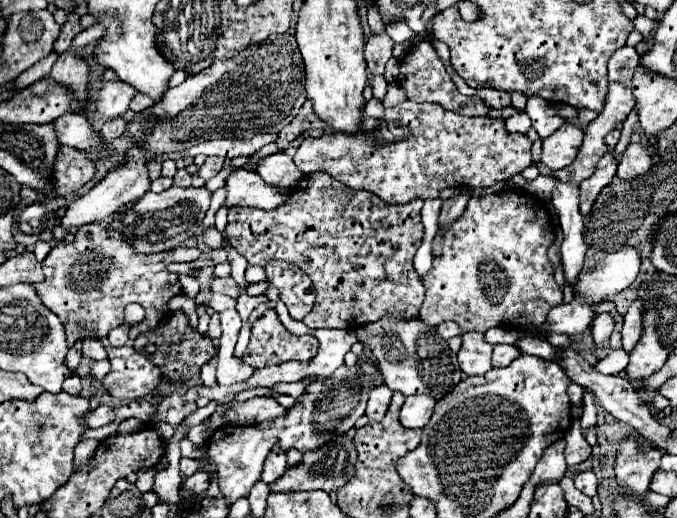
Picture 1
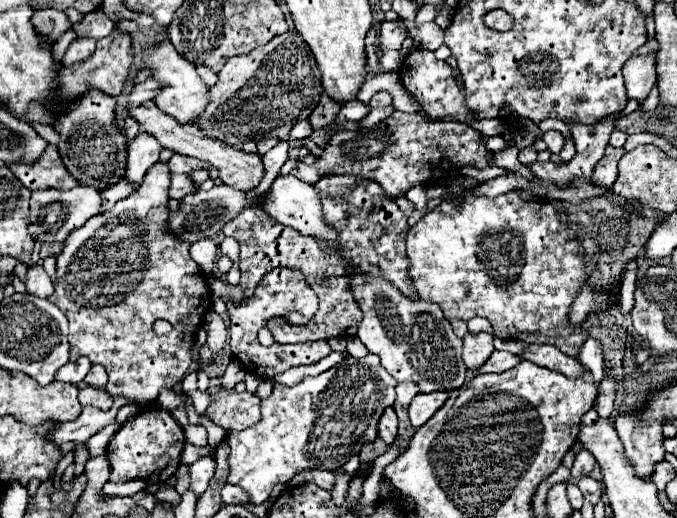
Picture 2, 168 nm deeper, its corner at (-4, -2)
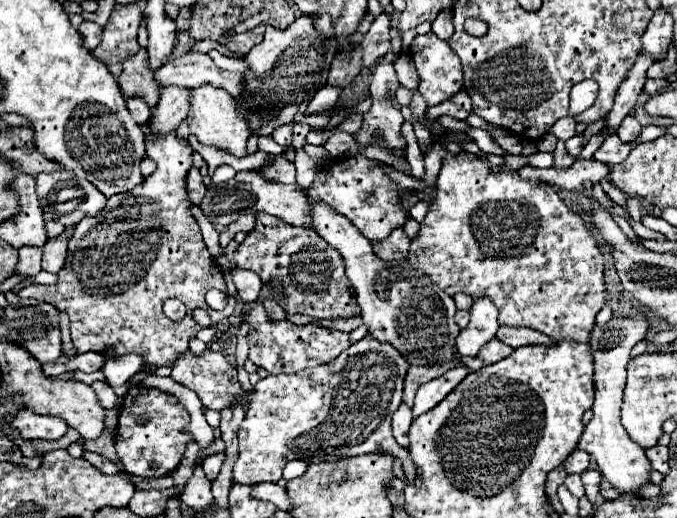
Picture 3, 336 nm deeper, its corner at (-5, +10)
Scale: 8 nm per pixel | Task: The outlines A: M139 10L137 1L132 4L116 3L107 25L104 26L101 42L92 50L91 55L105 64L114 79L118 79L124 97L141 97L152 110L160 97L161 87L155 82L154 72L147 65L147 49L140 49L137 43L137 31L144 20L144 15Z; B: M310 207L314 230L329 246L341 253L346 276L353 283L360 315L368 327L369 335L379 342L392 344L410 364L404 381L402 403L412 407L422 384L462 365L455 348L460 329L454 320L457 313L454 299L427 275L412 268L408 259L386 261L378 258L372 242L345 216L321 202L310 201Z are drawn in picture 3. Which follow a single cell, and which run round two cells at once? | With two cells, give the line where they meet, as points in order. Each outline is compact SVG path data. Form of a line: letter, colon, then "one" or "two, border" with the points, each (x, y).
A: two, border (140, 49), (121, 65), (118, 78)
B: two, border (457, 359), (447, 362), (410, 365)

